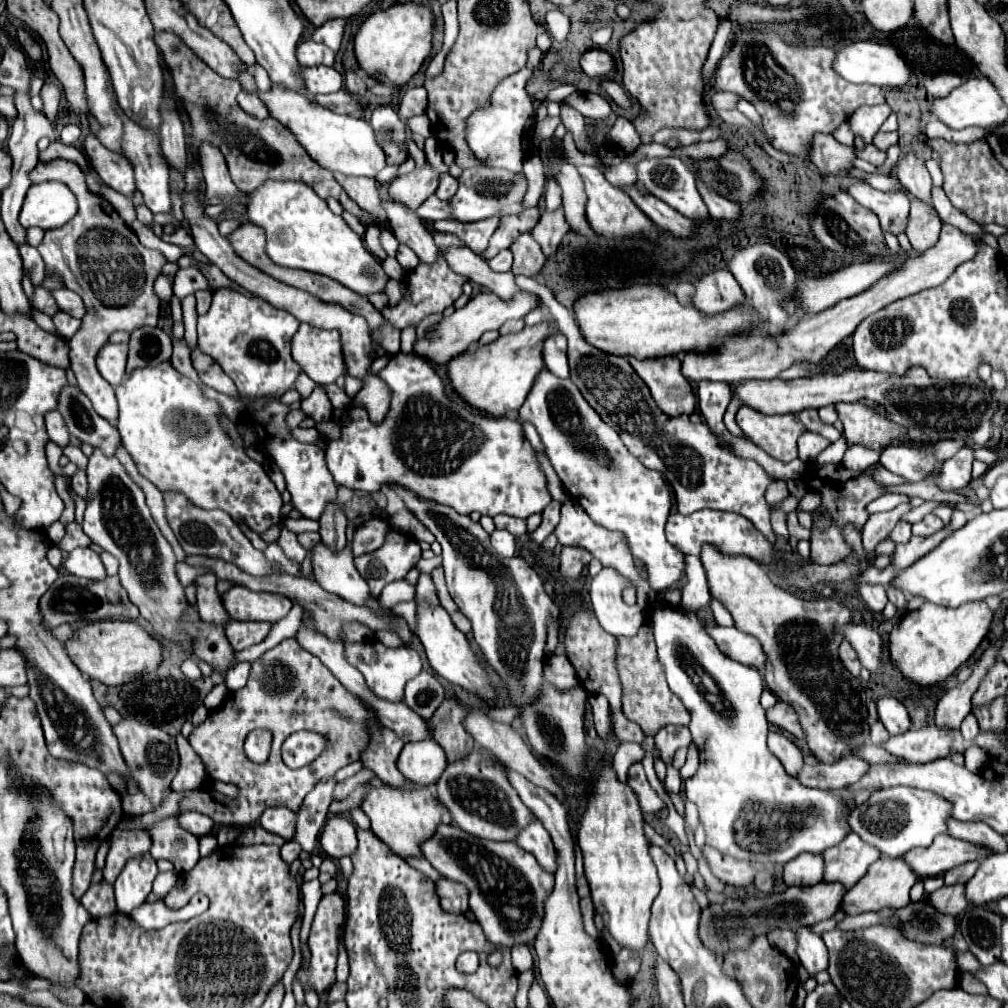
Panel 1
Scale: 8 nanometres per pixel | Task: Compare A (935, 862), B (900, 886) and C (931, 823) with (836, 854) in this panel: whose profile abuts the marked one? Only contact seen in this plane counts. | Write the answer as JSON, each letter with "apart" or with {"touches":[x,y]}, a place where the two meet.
{"A":"apart","B":{"touches":[864,873]},"C":{"touches":[867,842]}}

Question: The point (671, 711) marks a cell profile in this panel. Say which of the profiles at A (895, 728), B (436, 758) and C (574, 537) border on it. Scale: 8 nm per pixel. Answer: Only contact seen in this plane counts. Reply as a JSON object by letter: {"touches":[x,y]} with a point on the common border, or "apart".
{"A":"apart","B":"apart","C":{"touches":[650,604]}}

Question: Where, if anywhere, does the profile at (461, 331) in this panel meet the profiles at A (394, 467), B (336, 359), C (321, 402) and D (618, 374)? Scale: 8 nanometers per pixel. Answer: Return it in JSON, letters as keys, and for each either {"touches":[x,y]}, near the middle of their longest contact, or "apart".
{"A":{"touches":[420,355]},"B":"apart","C":"apart","D":{"touches":[533,294]}}

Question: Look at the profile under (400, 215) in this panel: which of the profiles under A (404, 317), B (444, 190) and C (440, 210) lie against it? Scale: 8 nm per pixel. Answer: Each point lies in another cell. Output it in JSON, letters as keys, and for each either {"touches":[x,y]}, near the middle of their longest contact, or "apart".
{"A":{"touches":[430,264]},"B":"apart","C":{"touches":[421,219]}}

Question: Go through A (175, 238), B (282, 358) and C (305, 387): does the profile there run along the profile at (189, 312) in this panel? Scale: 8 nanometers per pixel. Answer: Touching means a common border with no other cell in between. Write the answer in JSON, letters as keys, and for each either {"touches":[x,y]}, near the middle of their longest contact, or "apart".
{"A":"apart","B":{"touches":[197,332]},"C":"apart"}

